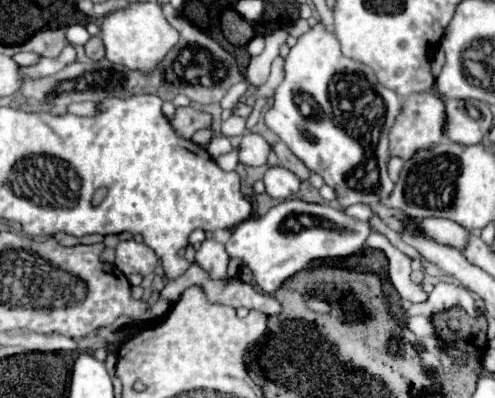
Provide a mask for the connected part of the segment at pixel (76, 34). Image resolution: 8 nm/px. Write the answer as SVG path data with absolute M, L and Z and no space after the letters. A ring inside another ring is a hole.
M70 25L70 27L66 29L66 37L68 37L68 41L70 41L72 45L84 45L92 35L86 31L84 25Z

